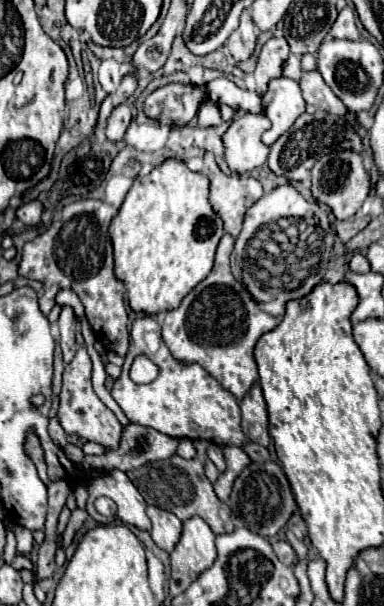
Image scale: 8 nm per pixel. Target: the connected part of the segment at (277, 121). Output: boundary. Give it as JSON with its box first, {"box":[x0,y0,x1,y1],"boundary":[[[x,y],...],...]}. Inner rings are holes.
{"box":[262,77,306,145],"boundary":[[[278,77],[268,85],[266,95],[262,97],[264,115],[272,121],[272,127],[262,135],[266,145],[272,145],[280,133],[290,129],[294,121],[306,111],[306,101],[302,97],[302,89],[294,79]]]}

